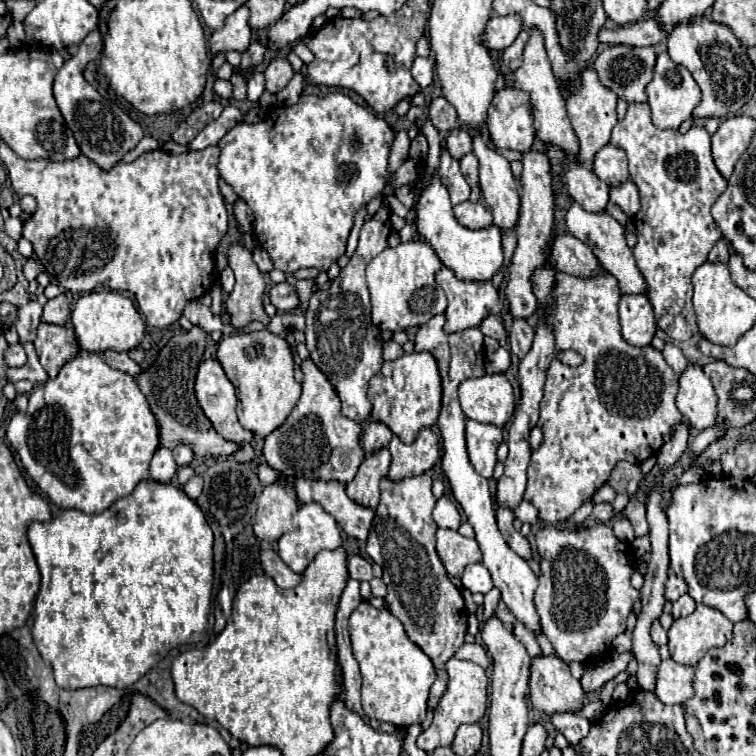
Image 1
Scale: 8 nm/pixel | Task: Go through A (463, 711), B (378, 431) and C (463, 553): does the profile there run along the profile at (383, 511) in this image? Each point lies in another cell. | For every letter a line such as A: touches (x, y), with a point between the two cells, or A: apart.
A: touches (446, 681)
B: apart
C: touches (437, 553)

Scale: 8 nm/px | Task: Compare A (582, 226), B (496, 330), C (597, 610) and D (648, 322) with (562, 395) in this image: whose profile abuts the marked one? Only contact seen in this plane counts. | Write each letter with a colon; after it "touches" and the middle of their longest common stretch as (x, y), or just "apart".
A: touches (616, 280)
B: apart
C: touches (553, 524)
D: touches (621, 332)

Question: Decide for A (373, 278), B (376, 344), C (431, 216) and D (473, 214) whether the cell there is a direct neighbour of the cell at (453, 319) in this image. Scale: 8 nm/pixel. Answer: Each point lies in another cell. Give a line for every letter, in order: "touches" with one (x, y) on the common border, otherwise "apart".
A: touches (442, 288)
B: apart
C: touches (464, 279)
D: apart

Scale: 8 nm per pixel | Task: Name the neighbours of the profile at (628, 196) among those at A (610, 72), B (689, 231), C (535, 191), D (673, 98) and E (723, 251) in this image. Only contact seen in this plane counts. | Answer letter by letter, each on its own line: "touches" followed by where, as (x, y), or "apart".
A: apart
B: touches (638, 194)
C: apart
D: apart
E: apart

